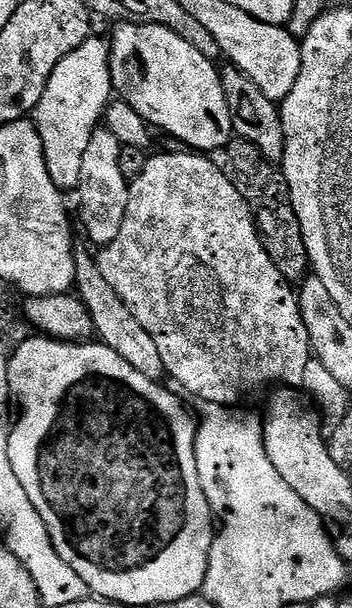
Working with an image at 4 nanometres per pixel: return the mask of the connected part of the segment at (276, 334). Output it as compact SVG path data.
M179 150L183 152L167 152L164 156L152 155L147 161L145 170L136 180L130 181L131 189L129 190L129 206L125 210L125 222L121 222L121 231L117 233L117 238L113 238L113 242L102 245L98 249L97 259L99 261L99 269L105 279L108 280L109 286L113 286L113 290L117 290L117 294L121 298L121 302L125 302L125 306L129 306L129 310L133 310L133 318L137 318L137 322L141 322L141 326L145 326L145 330L149 330L149 334L153 338L153 342L157 342L157 350L161 350L161 360L168 377L172 376L181 387L187 392L192 392L196 396L196 401L204 404L222 404L224 406L235 406L235 403L242 398L243 392L251 392L254 388L259 388L262 384L271 384L270 386L299 386L302 385L305 378L305 366L309 366L309 362L313 359L311 343L309 342L309 334L305 330L305 322L301 318L301 310L299 309L299 297L296 289L281 274L281 270L277 270L277 266L273 262L273 258L267 253L267 245L263 242L263 237L256 225L255 217L251 214L251 207L247 204L247 199L237 190L237 186L233 186L233 182L229 182L226 171L222 167L219 168L214 164L214 159L208 158L203 154L192 154L187 150Z

